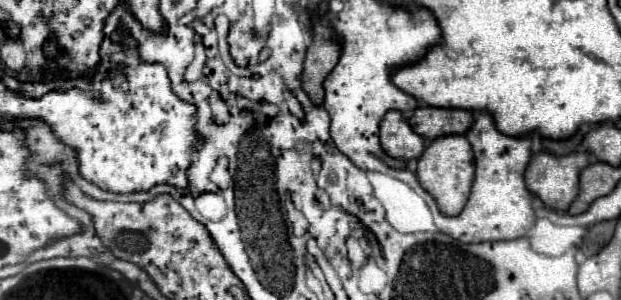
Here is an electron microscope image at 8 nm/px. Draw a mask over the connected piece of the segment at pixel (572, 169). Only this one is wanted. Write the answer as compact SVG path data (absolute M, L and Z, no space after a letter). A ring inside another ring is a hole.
M540 151L532 157L532 161L526 169L526 185L532 193L536 193L544 201L544 205L566 211L570 207L570 203L574 201L574 197L578 195L578 175L588 163L590 163L590 153L586 153L586 151L578 151L578 153L570 153L570 155L562 155L562 157Z

